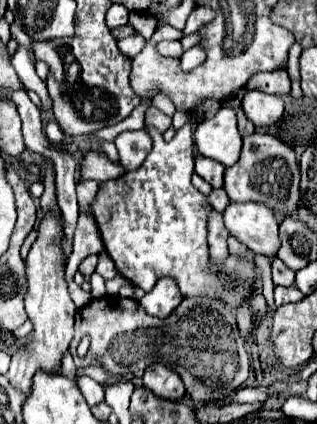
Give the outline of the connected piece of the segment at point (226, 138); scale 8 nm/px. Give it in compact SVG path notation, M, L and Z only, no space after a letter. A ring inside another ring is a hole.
M221 106L215 116L199 122L195 128L195 144L199 154L217 160L223 166L233 166L239 160L241 150L235 110Z

